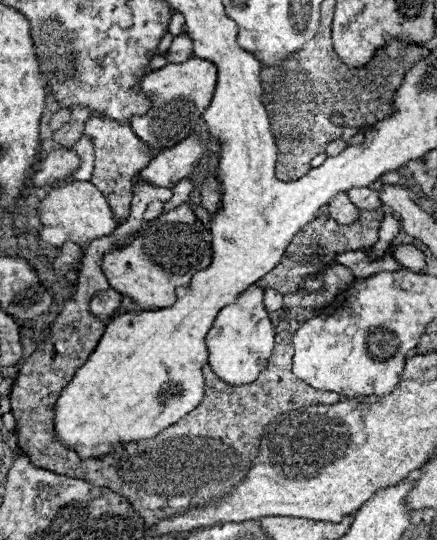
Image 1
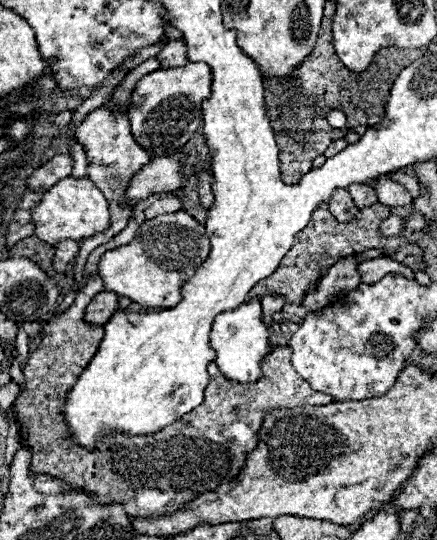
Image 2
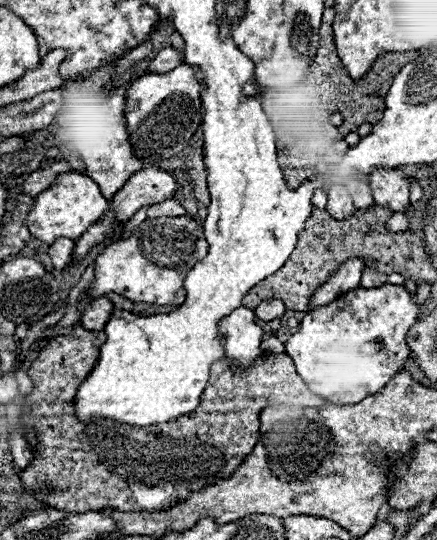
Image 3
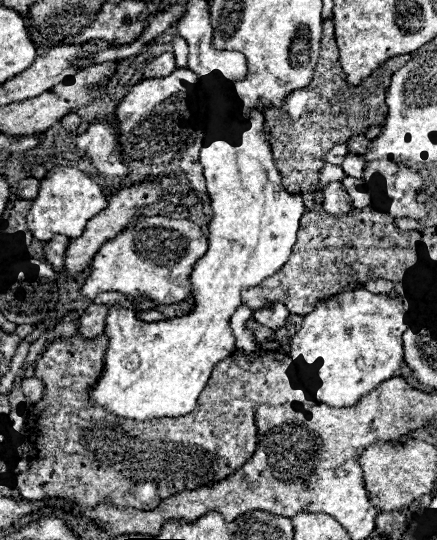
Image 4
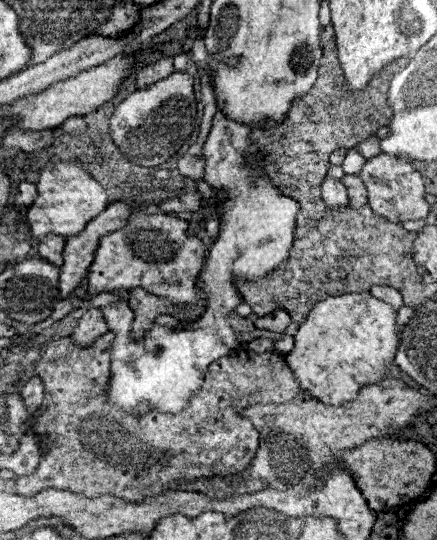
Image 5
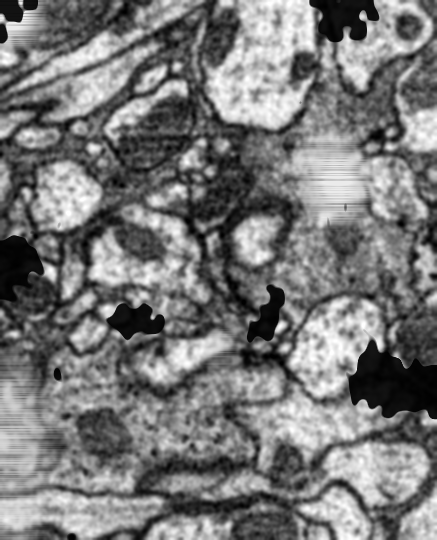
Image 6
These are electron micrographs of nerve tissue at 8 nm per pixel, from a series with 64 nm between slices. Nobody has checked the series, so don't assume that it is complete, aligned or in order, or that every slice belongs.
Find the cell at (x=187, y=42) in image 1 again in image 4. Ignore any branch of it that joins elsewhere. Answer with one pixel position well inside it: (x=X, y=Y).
(x=163, y=66)

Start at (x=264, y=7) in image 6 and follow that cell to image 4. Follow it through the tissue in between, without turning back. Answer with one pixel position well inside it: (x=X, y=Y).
(x=269, y=3)

